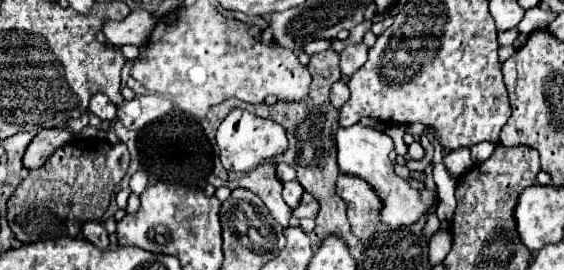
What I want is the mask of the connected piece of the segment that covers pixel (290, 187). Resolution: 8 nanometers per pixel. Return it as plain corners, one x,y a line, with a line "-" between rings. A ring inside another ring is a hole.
296,180
284,184
284,202
286,202
290,208
296,208
296,206
300,204
302,194
304,194
304,188
302,188

